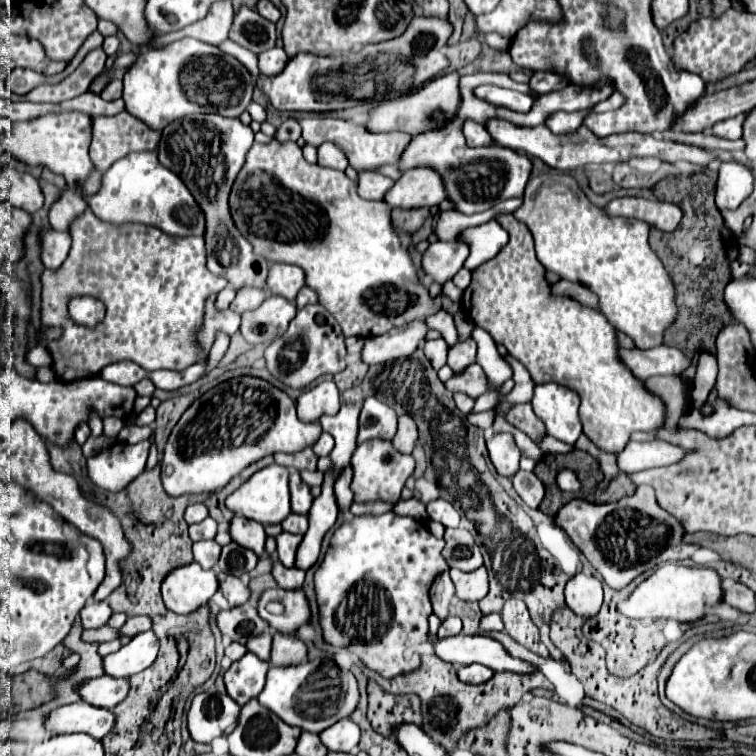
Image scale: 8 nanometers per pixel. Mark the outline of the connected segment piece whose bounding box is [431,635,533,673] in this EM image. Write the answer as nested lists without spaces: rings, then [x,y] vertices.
[[[457,635],[439,639],[431,637],[435,653],[453,665],[471,665],[481,663],[493,671],[515,671],[515,673],[533,673],[533,667],[521,659],[513,659],[501,643],[487,635]]]

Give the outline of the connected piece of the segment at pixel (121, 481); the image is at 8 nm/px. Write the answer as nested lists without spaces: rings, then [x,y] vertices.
[[[149,439],[135,445],[113,443],[105,451],[87,459],[91,481],[107,491],[123,489],[145,469],[149,447]]]

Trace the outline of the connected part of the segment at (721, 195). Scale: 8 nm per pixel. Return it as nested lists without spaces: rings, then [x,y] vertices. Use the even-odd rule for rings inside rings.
[[[729,161],[719,167],[715,203],[721,211],[737,209],[749,197],[751,189],[753,189],[753,179],[751,179],[751,171],[745,165],[737,161]]]

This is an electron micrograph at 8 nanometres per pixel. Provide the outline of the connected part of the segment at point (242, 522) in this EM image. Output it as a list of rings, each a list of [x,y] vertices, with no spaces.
[[[235,515],[231,521],[231,539],[241,543],[241,547],[255,551],[257,555],[265,553],[265,539],[267,539],[265,529],[261,523],[255,523],[253,519]]]

